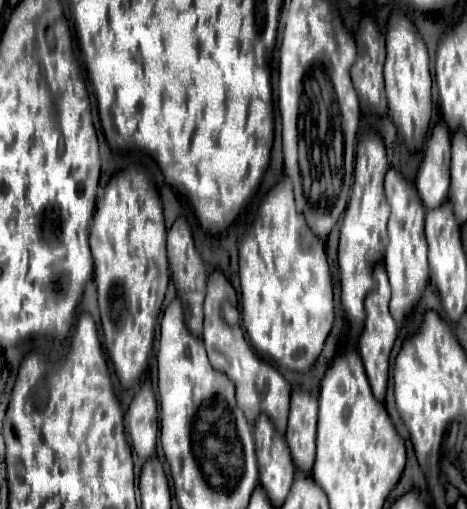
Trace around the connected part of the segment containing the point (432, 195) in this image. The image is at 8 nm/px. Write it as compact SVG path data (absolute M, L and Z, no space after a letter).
M439 120L425 146L423 160L415 178L415 186L425 206L435 208L447 200L449 194L449 148L451 132L443 120Z

